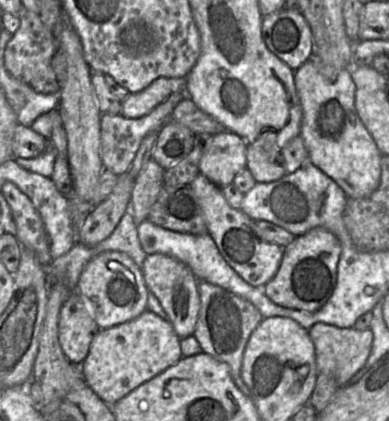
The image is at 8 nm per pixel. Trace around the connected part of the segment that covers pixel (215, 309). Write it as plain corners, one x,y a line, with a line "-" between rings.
198,281
198,292
200,309
193,336
199,342
202,352
229,365
238,389
245,396
251,397
250,390
241,376
242,360
251,333
263,320
262,314
251,302
206,281

